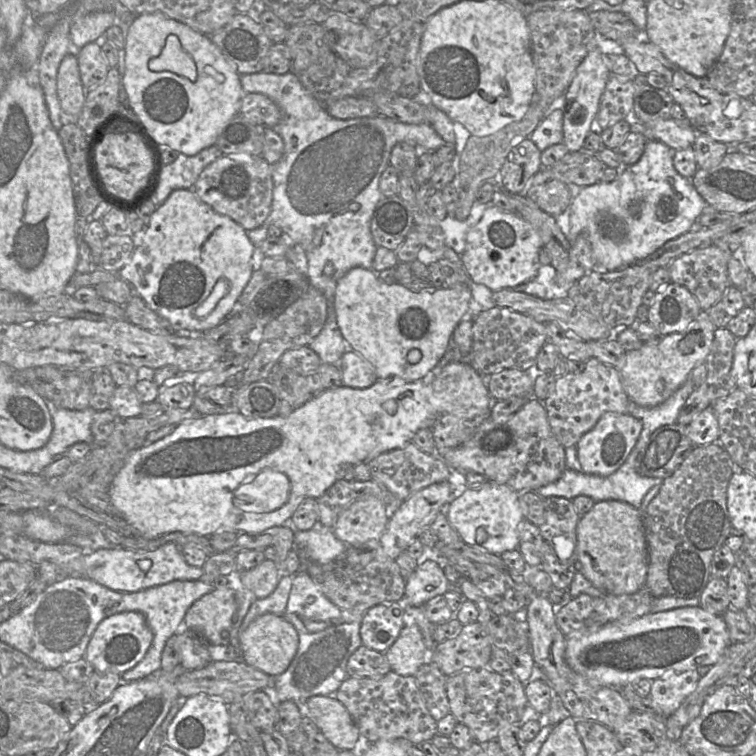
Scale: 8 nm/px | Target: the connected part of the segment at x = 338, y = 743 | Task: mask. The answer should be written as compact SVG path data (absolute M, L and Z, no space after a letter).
M316 695L307 702L308 716L338 750L352 750L360 732L351 715L333 696Z

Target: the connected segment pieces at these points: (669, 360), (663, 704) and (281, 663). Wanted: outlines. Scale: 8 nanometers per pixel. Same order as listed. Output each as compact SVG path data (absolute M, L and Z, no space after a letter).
M701 310L684 331L658 336L639 349L623 354L615 368L627 397L642 407L655 407L667 400L686 382L692 370L705 362L715 329L707 311Z
M690 670L652 681L649 697L665 717L673 714L696 689L700 679L698 670Z
M266 613L253 620L240 633L239 643L242 660L245 663L269 676L276 677L285 672L291 664L297 652L299 641L295 627L284 616Z

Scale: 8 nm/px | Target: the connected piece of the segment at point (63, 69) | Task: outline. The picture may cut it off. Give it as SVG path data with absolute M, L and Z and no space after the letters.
M68 53L61 61L56 79L57 97L61 110L78 119L87 89L82 84L77 56Z

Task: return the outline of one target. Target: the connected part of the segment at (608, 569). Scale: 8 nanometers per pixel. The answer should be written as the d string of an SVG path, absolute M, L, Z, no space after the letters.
M620 500L597 501L588 512L580 517L576 527L576 538L576 571L581 571L588 581L604 594L633 594L642 587L646 587L649 567L648 546L638 508Z

